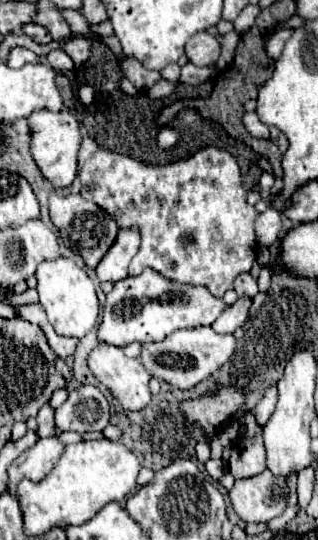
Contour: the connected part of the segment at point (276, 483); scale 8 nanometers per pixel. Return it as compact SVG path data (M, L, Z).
M269 469L255 477L235 481L233 489L229 491L231 505L245 523L267 523L273 517L281 515L285 509L285 497L287 497L285 479L273 477Z

